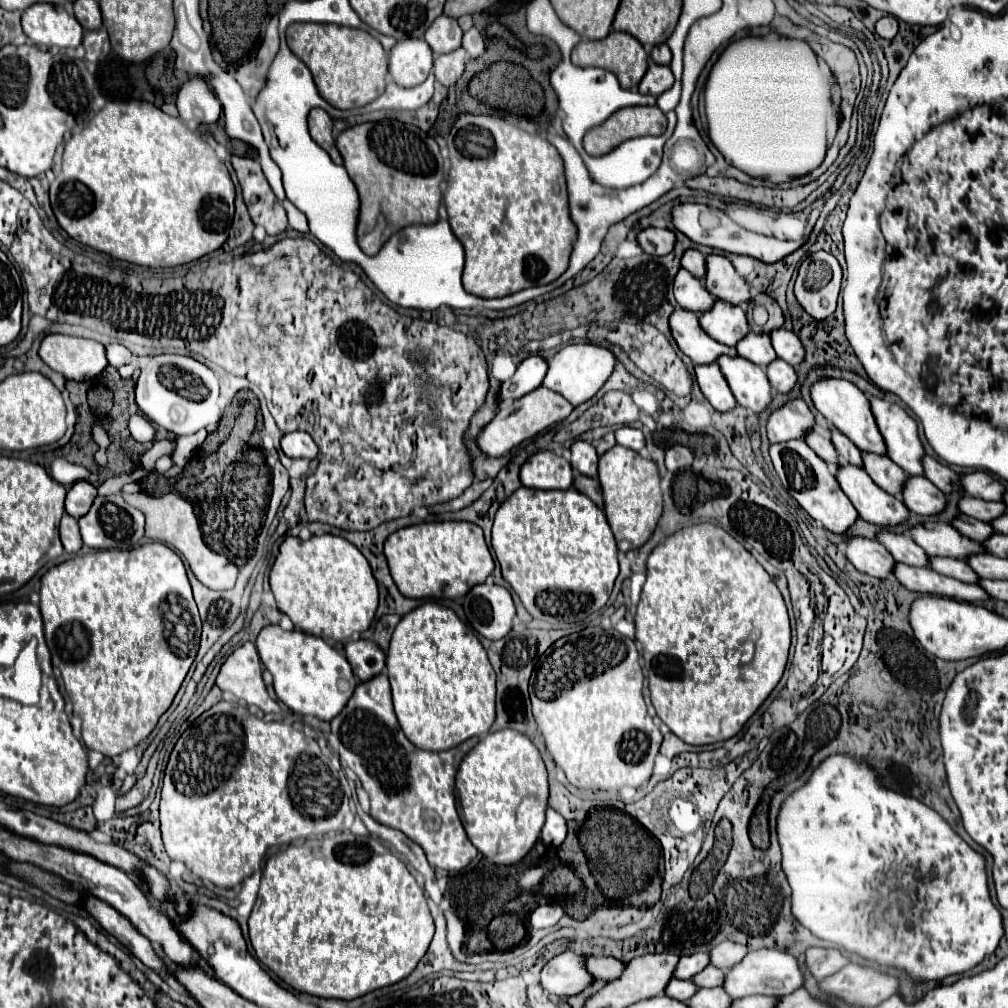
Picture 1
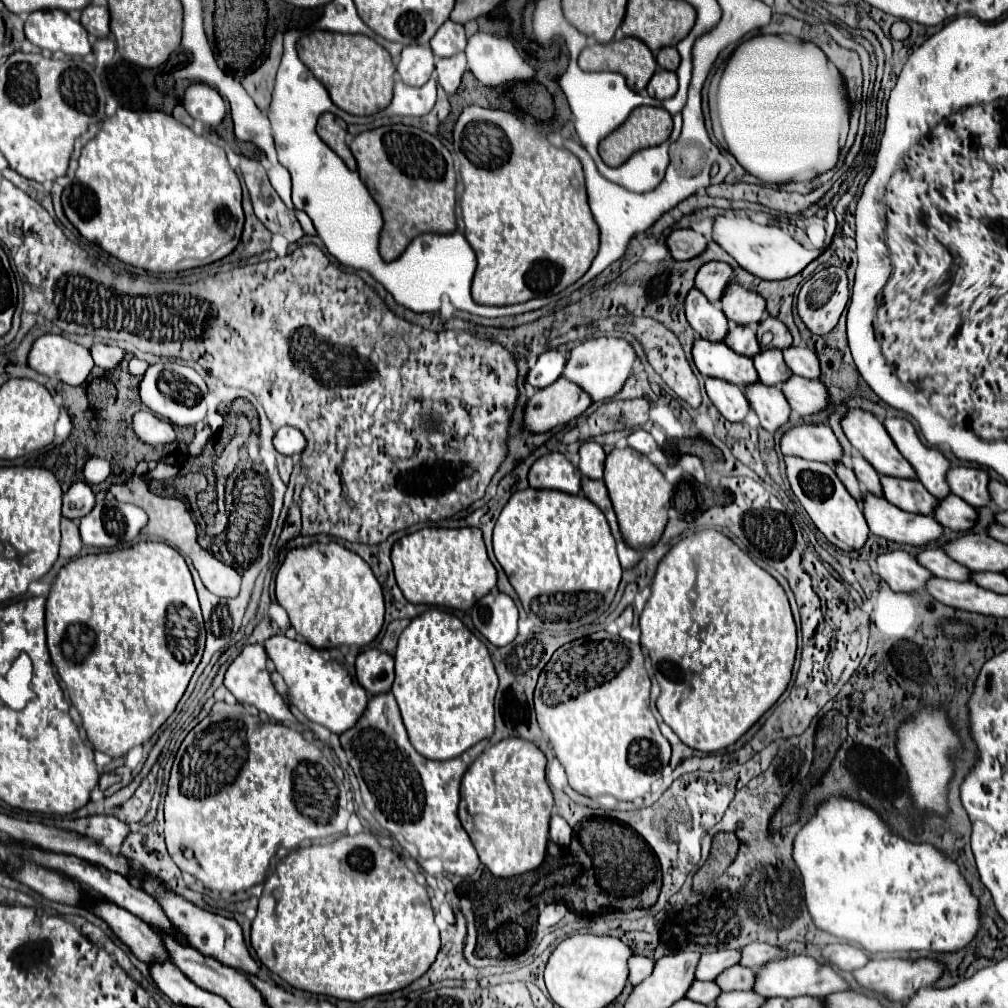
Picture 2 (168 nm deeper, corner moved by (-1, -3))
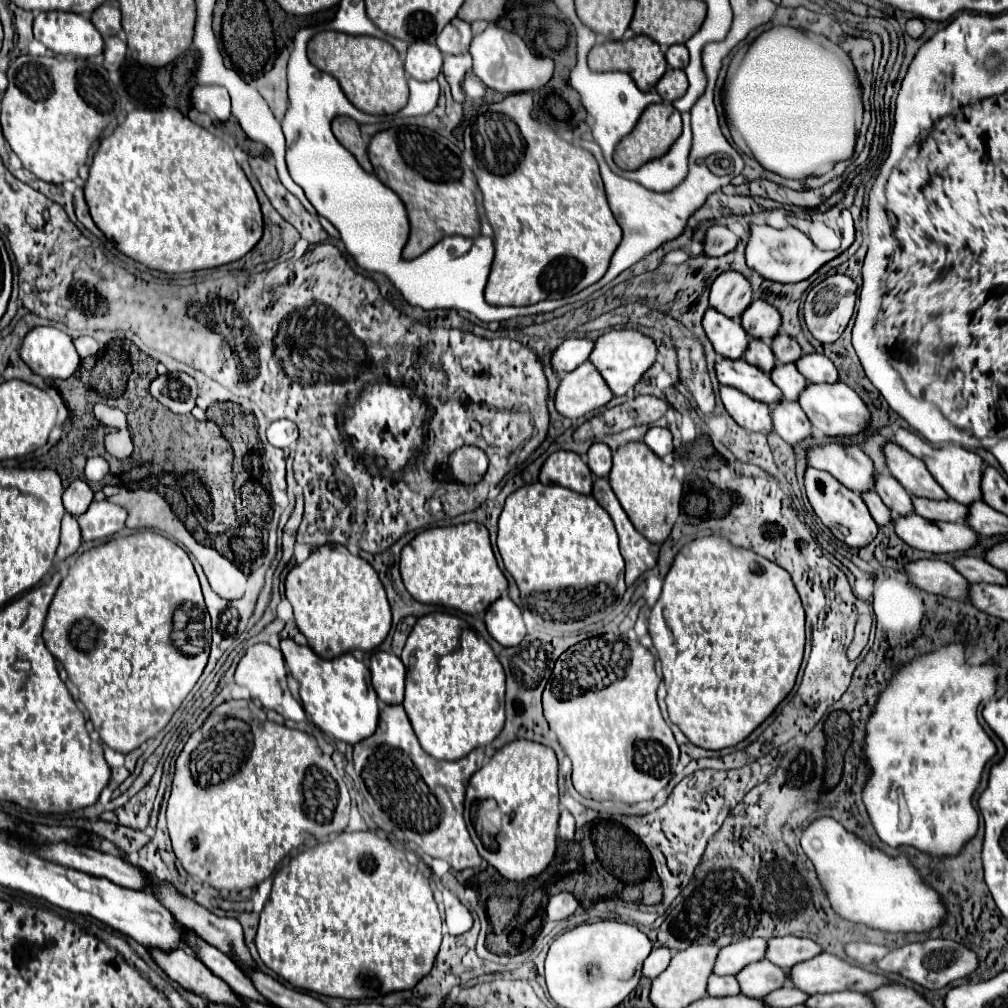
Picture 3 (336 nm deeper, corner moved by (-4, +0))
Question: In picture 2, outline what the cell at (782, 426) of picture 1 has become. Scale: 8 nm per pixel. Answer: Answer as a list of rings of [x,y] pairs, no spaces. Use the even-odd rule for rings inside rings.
[[[803,424],[789,430],[781,438],[781,452],[829,466],[843,462],[843,448],[827,424]]]

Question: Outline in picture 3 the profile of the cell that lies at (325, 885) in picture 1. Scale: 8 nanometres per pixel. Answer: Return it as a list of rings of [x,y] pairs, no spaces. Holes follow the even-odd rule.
[[[372,831],[342,833],[334,841],[320,843],[312,849],[304,849],[296,857],[292,857],[292,861],[286,867],[282,867],[274,877],[272,893],[260,913],[260,925],[258,925],[258,933],[256,933],[258,955],[264,961],[264,965],[268,969],[272,969],[278,977],[288,981],[296,989],[306,989],[312,993],[322,993],[328,997],[342,997],[342,999],[374,999],[380,993],[386,995],[392,991],[412,989],[432,969],[438,949],[440,949],[440,943],[442,943],[442,919],[440,919],[436,901],[432,897],[430,881],[418,871],[418,867],[408,863],[404,851],[392,847],[386,837],[378,837]]]

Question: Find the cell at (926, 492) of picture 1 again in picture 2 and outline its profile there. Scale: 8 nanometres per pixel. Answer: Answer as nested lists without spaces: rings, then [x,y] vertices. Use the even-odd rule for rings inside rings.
[[[951,494],[951,496],[943,498],[941,504],[937,506],[935,520],[949,530],[965,532],[965,530],[971,530],[977,522],[977,508],[973,508],[959,496]]]

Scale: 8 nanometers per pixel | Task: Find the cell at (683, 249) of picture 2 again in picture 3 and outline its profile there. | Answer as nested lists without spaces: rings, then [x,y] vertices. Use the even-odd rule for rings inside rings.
[[[712,225],[704,235],[702,247],[704,247],[704,255],[724,255],[730,249],[734,249],[736,243],[738,237],[732,231],[728,231],[722,225]]]

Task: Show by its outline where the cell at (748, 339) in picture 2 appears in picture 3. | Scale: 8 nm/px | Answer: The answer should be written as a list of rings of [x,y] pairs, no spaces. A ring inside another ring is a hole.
[[[752,339],[746,347],[744,359],[756,367],[760,367],[762,371],[770,373],[770,369],[774,367],[774,353],[772,349],[762,341],[762,339]]]

